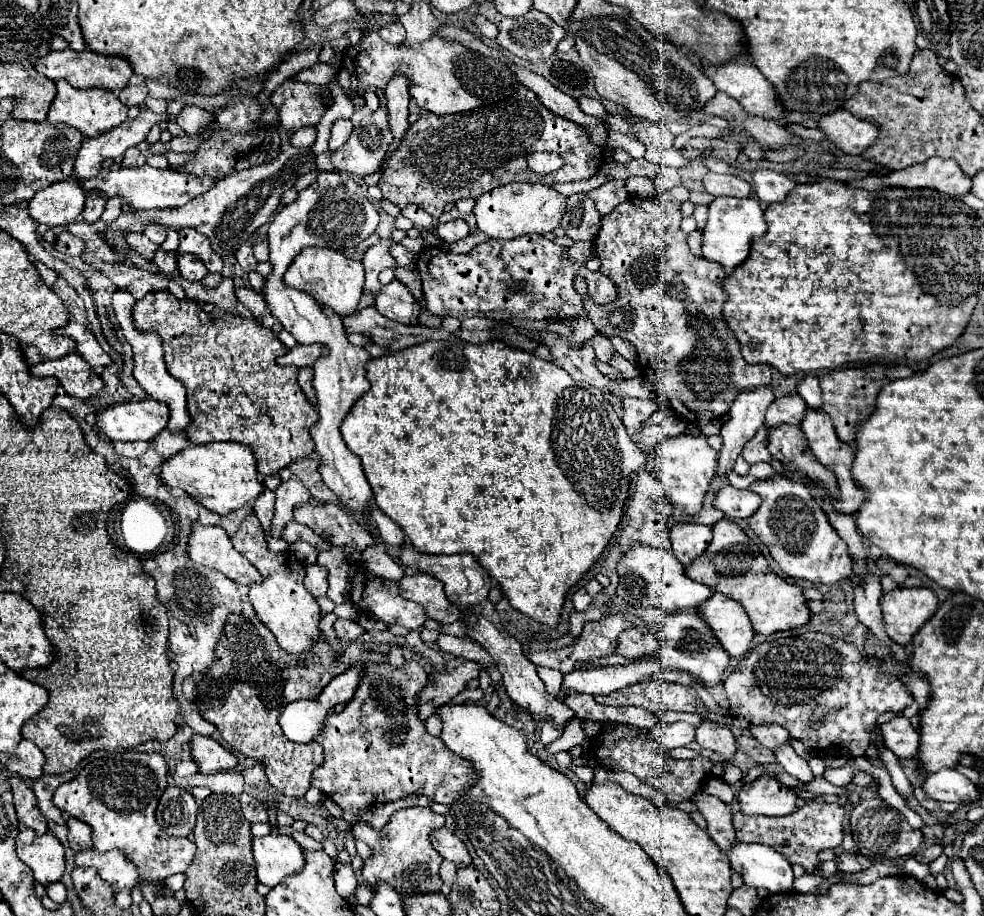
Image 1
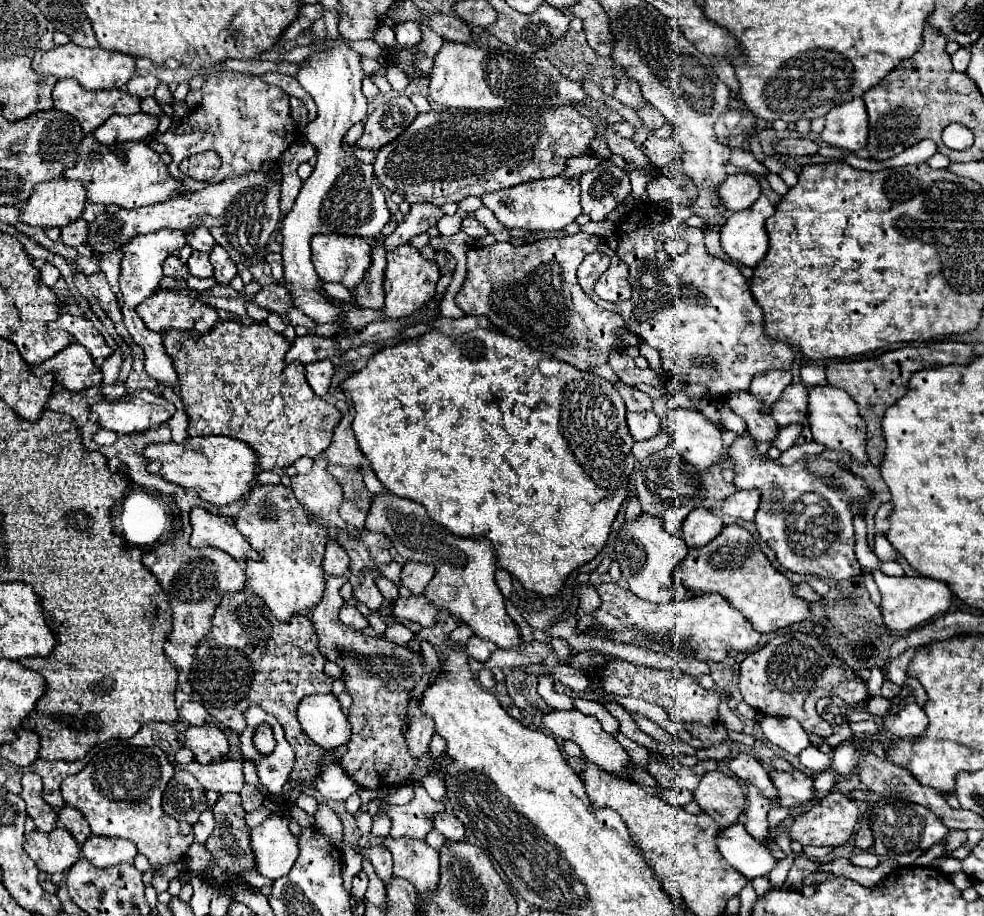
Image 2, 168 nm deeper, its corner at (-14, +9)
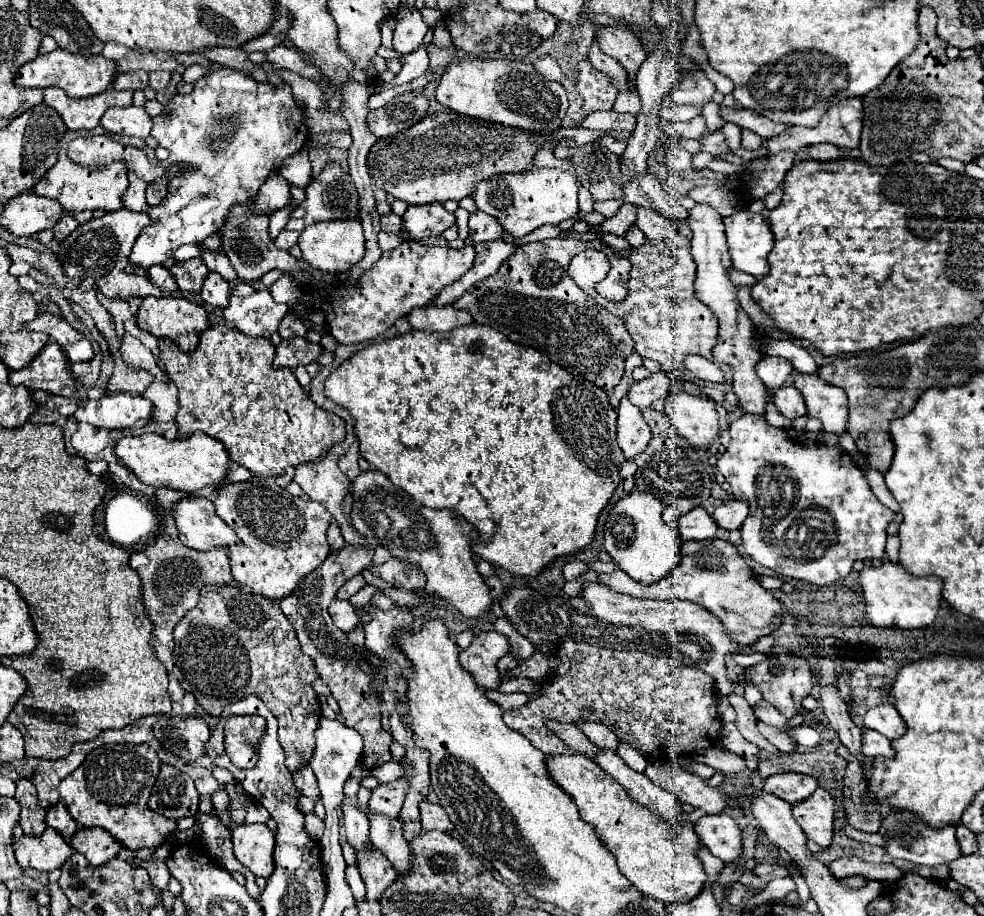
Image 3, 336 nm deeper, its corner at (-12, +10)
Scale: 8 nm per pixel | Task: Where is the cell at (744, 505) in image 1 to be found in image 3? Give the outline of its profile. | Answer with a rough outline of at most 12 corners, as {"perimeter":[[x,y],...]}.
{"perimeter":[[737,499],[725,501],[713,513],[721,529],[739,529],[749,505]]}

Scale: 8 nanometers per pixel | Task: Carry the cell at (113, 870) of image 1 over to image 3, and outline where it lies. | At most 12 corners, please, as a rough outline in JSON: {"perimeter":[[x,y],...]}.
{"perimeter":[[79,829],[71,847],[93,867],[111,861],[121,845],[105,829]]}

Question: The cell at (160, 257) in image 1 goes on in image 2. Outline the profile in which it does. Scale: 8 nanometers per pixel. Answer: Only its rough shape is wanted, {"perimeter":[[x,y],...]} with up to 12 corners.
{"perimeter":[[179,256],[163,262],[165,276],[187,278],[187,264]]}

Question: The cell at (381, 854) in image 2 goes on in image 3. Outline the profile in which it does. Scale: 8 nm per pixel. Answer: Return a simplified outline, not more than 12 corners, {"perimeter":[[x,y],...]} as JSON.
{"perimeter":[[341,805],[347,841],[355,849],[369,845],[367,813]]}

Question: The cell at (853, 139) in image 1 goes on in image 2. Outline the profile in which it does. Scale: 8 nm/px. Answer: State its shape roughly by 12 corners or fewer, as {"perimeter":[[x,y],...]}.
{"perimeter":[[863,98],[825,116],[823,142],[845,150],[867,146]]}

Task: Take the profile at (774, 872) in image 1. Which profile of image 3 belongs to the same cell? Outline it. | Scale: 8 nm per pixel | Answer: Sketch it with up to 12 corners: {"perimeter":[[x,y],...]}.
{"perimeter":[[727,813],[693,823],[699,841],[723,863],[737,863],[741,831]]}

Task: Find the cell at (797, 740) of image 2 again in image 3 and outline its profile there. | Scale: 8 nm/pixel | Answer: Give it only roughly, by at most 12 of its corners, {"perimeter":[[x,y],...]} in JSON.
{"perimeter":[[765,699],[755,705],[755,717],[787,731],[787,719]]}

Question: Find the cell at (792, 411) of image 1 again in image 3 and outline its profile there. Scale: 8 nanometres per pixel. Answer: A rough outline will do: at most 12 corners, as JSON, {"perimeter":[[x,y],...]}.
{"perimeter":[[781,387],[775,405],[787,419],[807,415],[803,395],[795,387]]}

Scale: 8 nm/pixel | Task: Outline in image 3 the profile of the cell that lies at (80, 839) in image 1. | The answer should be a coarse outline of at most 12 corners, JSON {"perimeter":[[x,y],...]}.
{"perimeter":[[63,801],[47,809],[45,823],[71,839],[79,825]]}

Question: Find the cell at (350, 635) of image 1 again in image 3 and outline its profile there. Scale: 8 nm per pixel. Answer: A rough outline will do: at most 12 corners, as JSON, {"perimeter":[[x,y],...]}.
{"perimeter":[[335,599],[329,615],[341,631],[351,631],[359,615],[349,601]]}

